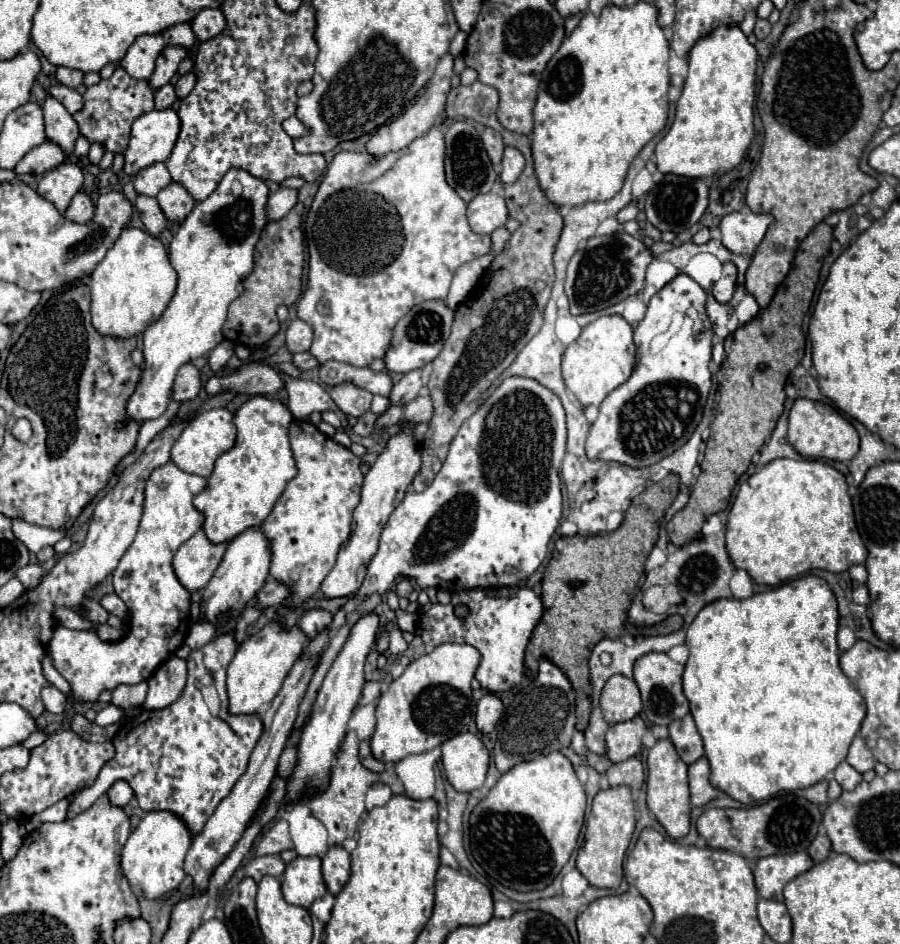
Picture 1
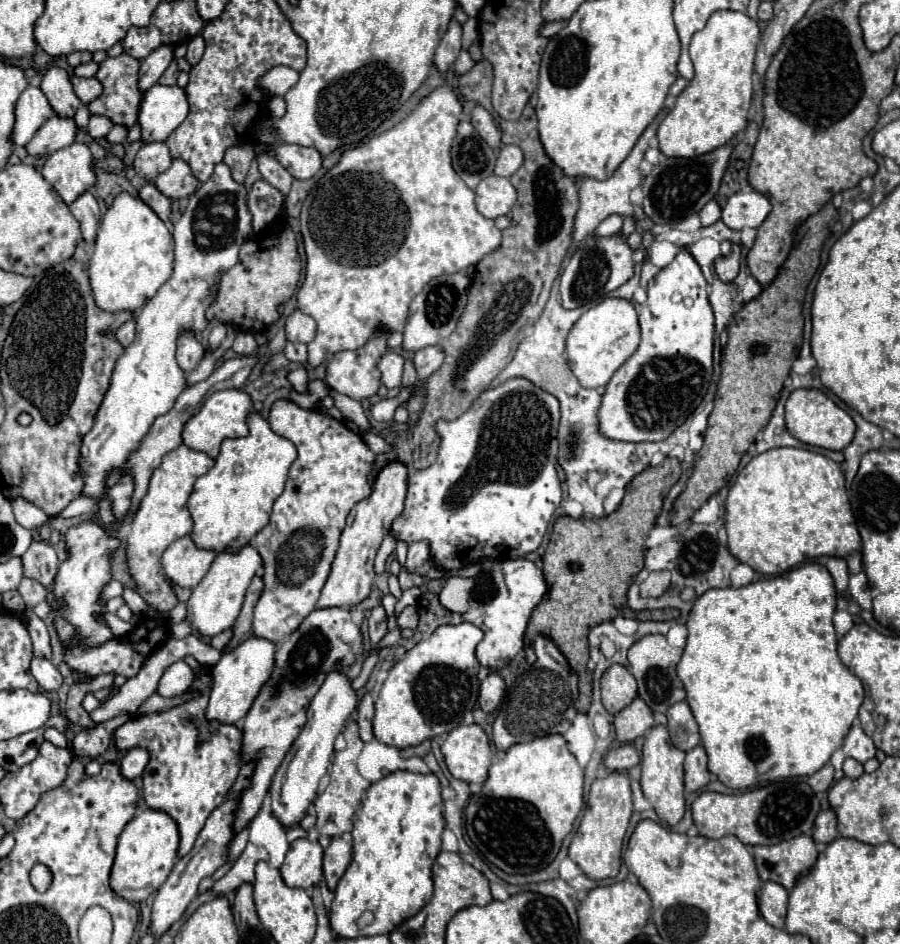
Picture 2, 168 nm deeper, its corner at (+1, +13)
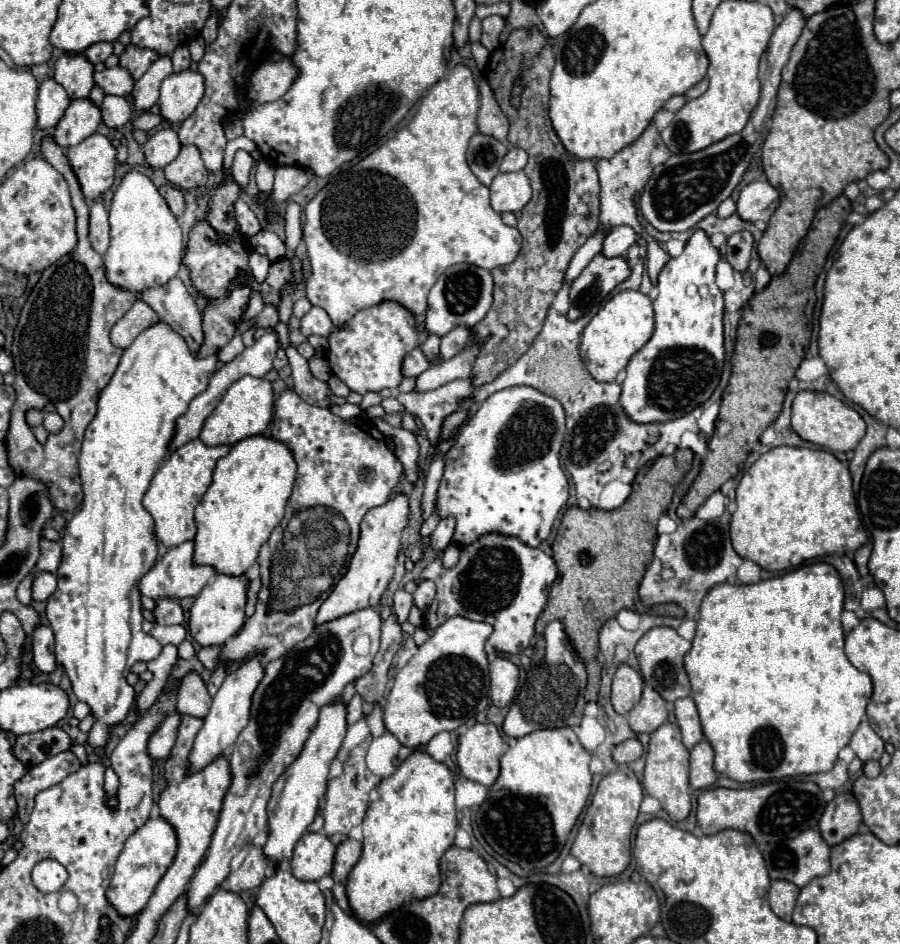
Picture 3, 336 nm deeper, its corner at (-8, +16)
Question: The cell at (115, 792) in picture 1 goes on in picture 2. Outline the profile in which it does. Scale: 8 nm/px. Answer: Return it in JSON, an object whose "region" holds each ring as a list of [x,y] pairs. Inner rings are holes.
{"region":[[[131,749],[131,751],[123,757],[123,761],[119,763],[121,775],[123,775],[125,779],[129,779],[129,781],[137,779],[137,777],[143,773],[147,761],[149,761],[149,755],[147,755],[145,749]]]}

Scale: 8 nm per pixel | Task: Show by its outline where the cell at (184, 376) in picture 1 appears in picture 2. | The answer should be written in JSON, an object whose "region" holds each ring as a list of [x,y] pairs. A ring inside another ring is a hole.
{"region":[[[183,331],[183,335],[179,337],[179,345],[177,345],[177,363],[179,363],[179,367],[185,373],[191,373],[191,371],[197,369],[203,355],[205,355],[205,349],[195,339],[195,335],[189,333],[189,331]]]}

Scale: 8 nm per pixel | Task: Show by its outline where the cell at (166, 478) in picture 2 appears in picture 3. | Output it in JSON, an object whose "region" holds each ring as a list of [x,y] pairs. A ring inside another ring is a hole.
{"region":[[[200,438],[176,448],[170,452],[170,456],[164,460],[164,464],[154,474],[150,488],[144,494],[144,508],[152,514],[156,522],[156,536],[158,540],[174,548],[182,542],[194,540],[196,536],[196,524],[194,524],[194,508],[212,484],[212,472],[216,468],[216,462],[230,452],[230,446],[206,446]]]}

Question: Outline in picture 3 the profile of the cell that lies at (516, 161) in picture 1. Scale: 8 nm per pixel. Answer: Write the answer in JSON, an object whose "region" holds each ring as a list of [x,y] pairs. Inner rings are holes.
{"region":[[[510,148],[502,160],[500,172],[518,172],[526,166],[526,162],[528,162],[528,154],[522,148]]]}

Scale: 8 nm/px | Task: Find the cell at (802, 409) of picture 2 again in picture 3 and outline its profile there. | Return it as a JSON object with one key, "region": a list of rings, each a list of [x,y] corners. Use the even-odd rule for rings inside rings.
{"region":[[[809,390],[798,392],[792,402],[792,428],[802,440],[820,444],[832,452],[854,450],[866,432],[866,424],[854,408],[846,406],[842,400],[830,396],[828,392]]]}

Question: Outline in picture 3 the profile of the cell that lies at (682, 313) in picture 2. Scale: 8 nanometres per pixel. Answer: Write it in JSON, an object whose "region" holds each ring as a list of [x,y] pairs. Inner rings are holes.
{"region":[[[696,230],[686,242],[684,252],[678,258],[672,258],[662,272],[658,274],[658,298],[654,300],[656,312],[656,330],[654,336],[640,348],[626,366],[626,380],[622,384],[620,404],[630,420],[634,422],[666,422],[684,416],[702,402],[706,402],[714,388],[720,382],[724,366],[724,338],[722,338],[722,316],[724,316],[724,298],[720,288],[714,282],[716,264],[720,260],[718,248],[712,246],[706,232]]]}

